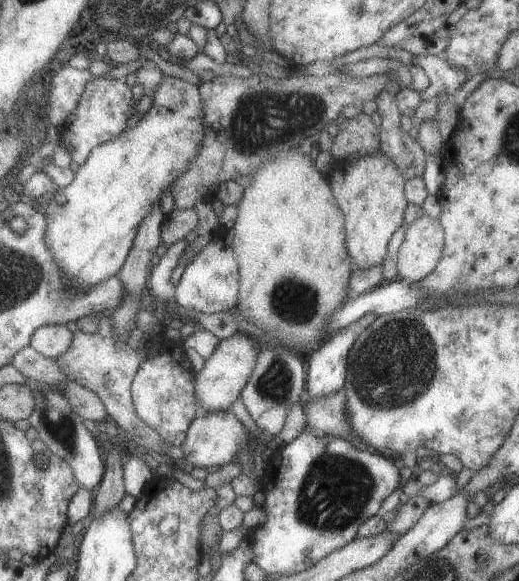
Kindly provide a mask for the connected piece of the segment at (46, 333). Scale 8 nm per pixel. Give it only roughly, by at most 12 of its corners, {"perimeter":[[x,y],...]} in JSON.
{"perimeter":[[69,325],[42,326],[33,346],[62,357],[75,342]]}

